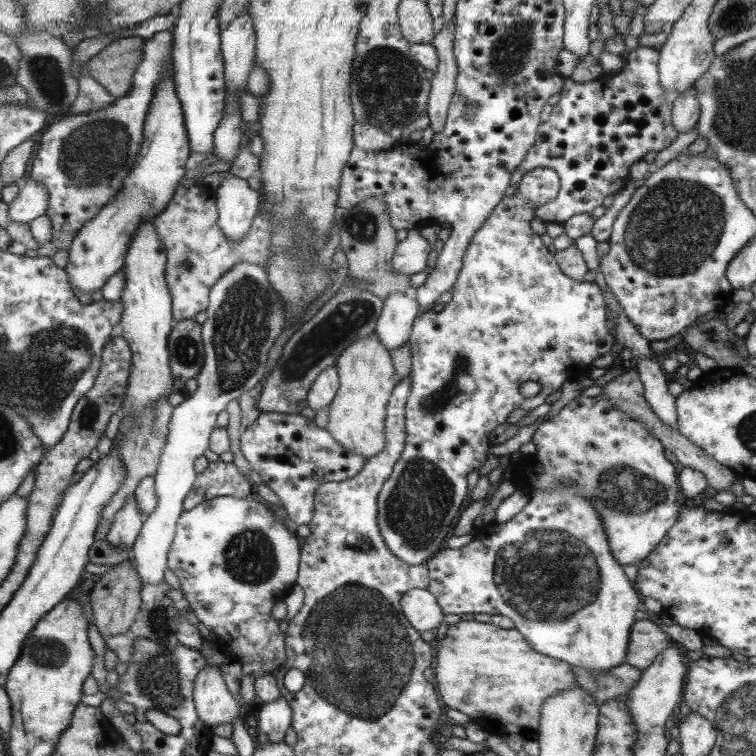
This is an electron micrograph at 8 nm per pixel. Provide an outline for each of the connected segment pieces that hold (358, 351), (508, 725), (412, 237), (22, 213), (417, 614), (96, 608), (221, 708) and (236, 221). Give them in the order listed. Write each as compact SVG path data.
M374 332L369 333L344 348L333 365L339 375L339 386L336 396L327 405L328 423L325 430L353 454L359 454L364 459L376 457L384 449L384 418L388 398L396 386L391 381L395 364L389 350Z
M460 619L457 623L448 625L448 629L445 634L440 637L441 640L437 640L436 644L436 661L432 668L434 685L437 687L437 692L444 701L447 707L453 710L459 711L463 715L470 718L471 721L479 724L479 726L487 733L495 734L502 737L503 734L519 734L525 740L536 740L539 736L539 723L540 723L540 710L541 705L554 694L561 692L567 688L572 688L572 686L578 686L576 683L576 675L572 674L572 667L569 663L557 660L556 658L549 658L548 655L537 654L535 650L531 650L527 644L525 644L525 638L521 638L521 633L517 632L515 629L503 630L501 627L496 627L490 622L478 622L474 619L469 621L463 621Z
M418 228L409 229L405 240L401 240L392 256L394 273L412 275L425 268L425 260L432 250L426 238L421 237Z
M30 178L18 189L18 195L8 204L8 220L28 223L45 215L48 207L47 189Z
M412 589L400 598L400 606L405 618L418 631L427 632L441 624L444 611L440 609L436 597L422 589Z
M128 560L113 565L109 572L100 575L99 579L93 583L88 594L89 605L93 624L102 638L123 634L130 630L135 616L138 615L137 611L141 602L139 592L141 592L142 584L140 575L130 567Z
M207 663L196 676L192 701L201 722L209 728L220 723L231 724L238 715L239 708L225 688L220 669Z
M227 174L212 192L219 212L219 227L229 241L241 241L259 212L260 193L241 180Z

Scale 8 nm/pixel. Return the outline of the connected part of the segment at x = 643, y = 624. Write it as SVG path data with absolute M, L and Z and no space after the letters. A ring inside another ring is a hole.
M639 620L632 625L624 662L639 670L647 669L657 660L660 652L671 644L667 636L655 624L651 624L651 620Z

